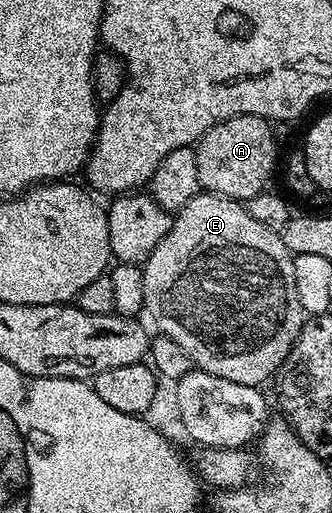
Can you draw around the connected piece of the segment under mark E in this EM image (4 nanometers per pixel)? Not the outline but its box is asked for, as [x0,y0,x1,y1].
[142,191,306,387]

